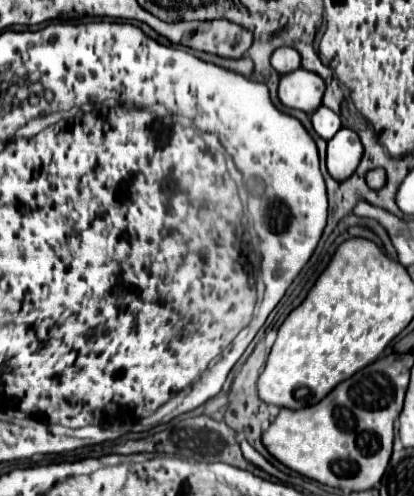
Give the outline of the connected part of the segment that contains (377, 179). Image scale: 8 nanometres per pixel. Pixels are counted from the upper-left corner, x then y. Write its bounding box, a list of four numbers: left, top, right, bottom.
[366,168,386,190]

